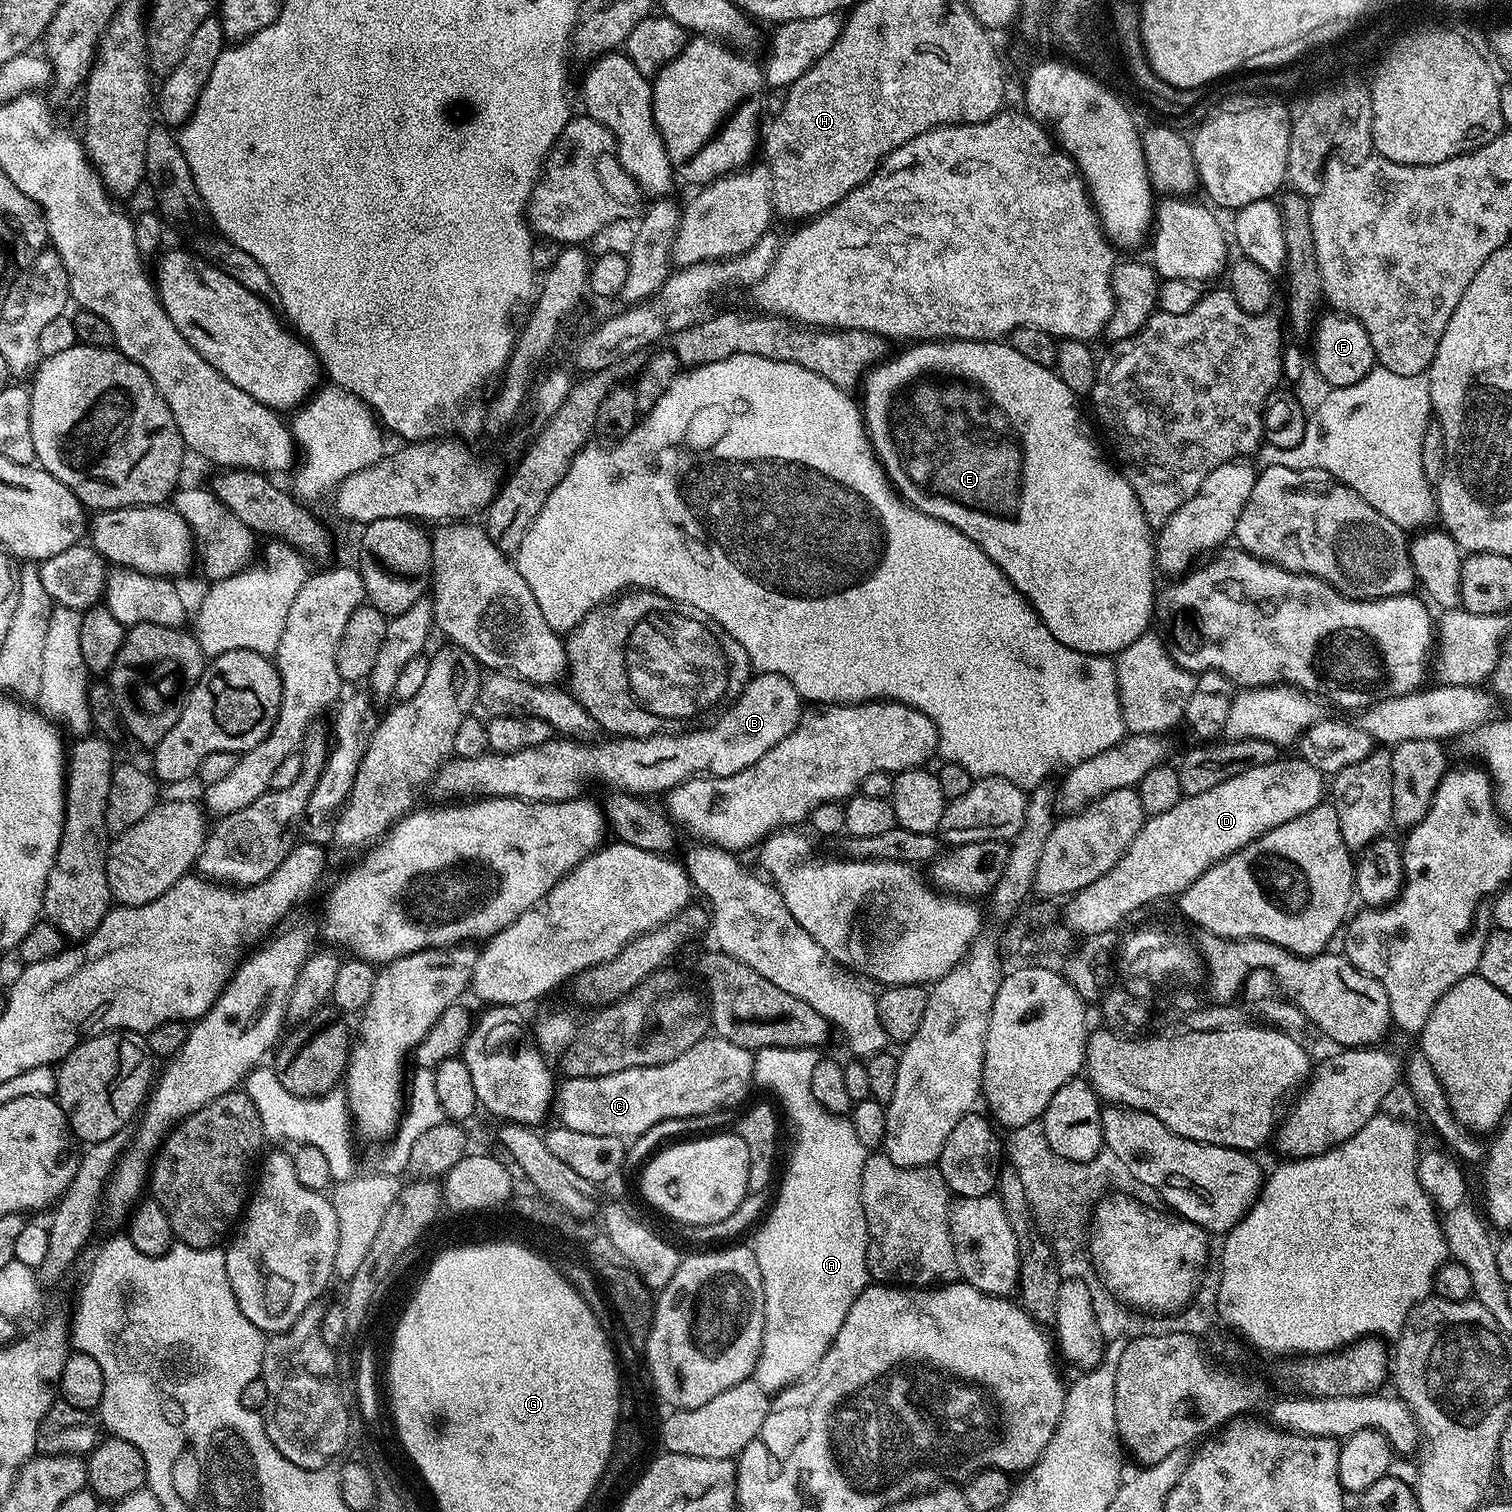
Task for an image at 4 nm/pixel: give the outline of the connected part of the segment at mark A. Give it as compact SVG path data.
M762 1048L755 1053L752 1062L752 1079L754 1081L755 1087L758 1089L765 1088L768 1092L773 1092L774 1095L780 1099L779 1107L782 1109L784 1107L784 1112L786 1115L792 1119L792 1124L796 1127L796 1149L792 1152L792 1161L788 1164L788 1173L784 1176L784 1181L780 1184L780 1193L776 1196L776 1205L769 1207L767 1209L766 1215L763 1217L762 1223L755 1229L756 1241L750 1244L752 1253L756 1256L756 1261L758 1262L758 1270L762 1274L762 1286L764 1287L764 1345L760 1351L760 1357L756 1363L756 1370L754 1373L754 1379L758 1382L758 1386L762 1386L762 1390L766 1390L769 1394L775 1394L781 1392L784 1388L790 1387L792 1384L796 1383L797 1380L804 1379L813 1368L818 1366L818 1362L825 1356L825 1354L830 1350L830 1346L834 1342L834 1338L838 1334L838 1330L842 1330L842 1322L846 1322L846 1314L850 1314L850 1306L854 1306L854 1302L858 1298L858 1294L863 1288L868 1287L870 1283L870 1277L868 1274L868 1223L866 1222L866 1214L862 1210L862 1166L867 1162L870 1152L869 1149L864 1148L862 1143L858 1142L858 1137L854 1134L854 1126L852 1125L851 1119L845 1118L844 1116L835 1116L833 1112L827 1112L822 1106L818 1106L818 1102L814 1098L814 1094L810 1090L810 1077L814 1074L814 1066L818 1066L818 1062L821 1060L822 1056L817 1049L814 1048Z

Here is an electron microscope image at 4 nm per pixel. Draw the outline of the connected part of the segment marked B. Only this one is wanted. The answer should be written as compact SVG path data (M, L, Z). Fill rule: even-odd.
M756 672L749 679L738 699L731 701L728 713L713 728L700 726L697 732L685 730L679 734L657 734L655 736L626 736L623 738L604 738L601 744L581 742L576 738L553 738L542 746L527 748L514 754L501 756L499 752L487 751L484 755L472 758L452 758L440 765L430 788L440 796L452 798L491 798L493 796L512 796L515 800L570 800L581 795L584 784L597 780L600 784L610 785L613 789L623 790L641 798L652 798L655 792L667 794L684 780L697 774L710 776L729 776L754 766L766 750L774 750L782 738L796 729L802 715L802 701L798 690L782 674Z

